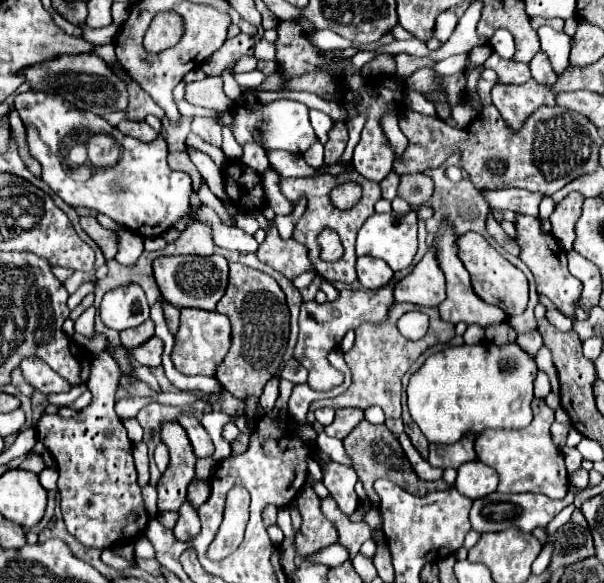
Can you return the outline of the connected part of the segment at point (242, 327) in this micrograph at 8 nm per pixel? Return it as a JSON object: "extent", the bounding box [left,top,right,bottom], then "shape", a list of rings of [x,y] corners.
{"extent":[216,263,290,399],"shape":[[[230,263],[230,283],[216,311],[228,315],[232,321],[232,347],[218,367],[216,379],[238,399],[260,397],[264,385],[280,369],[288,345],[290,311],[282,289],[270,275],[240,263]]]}

